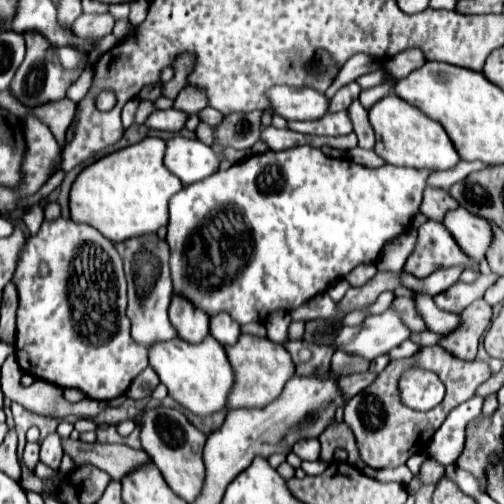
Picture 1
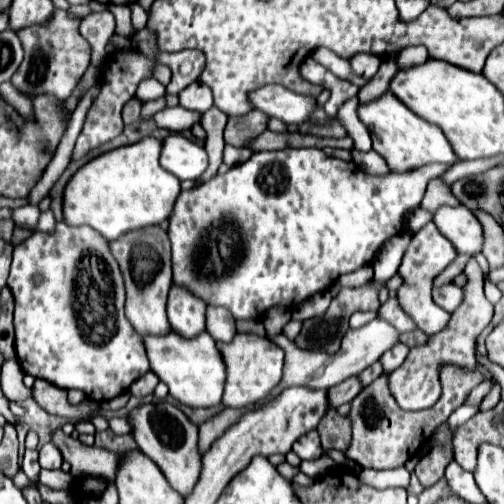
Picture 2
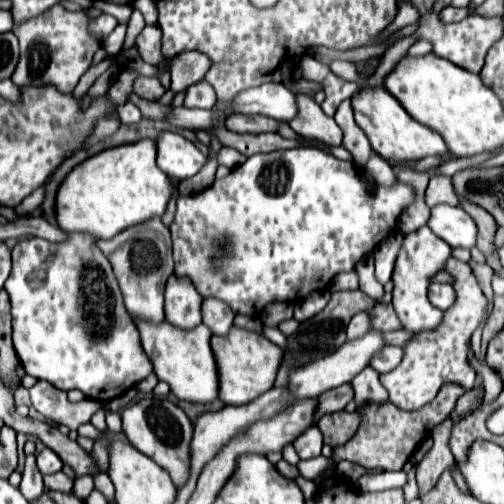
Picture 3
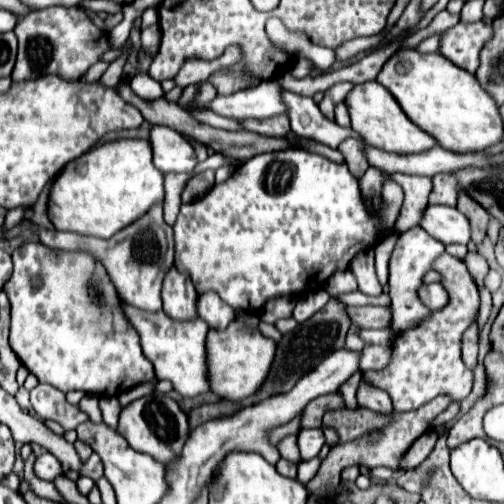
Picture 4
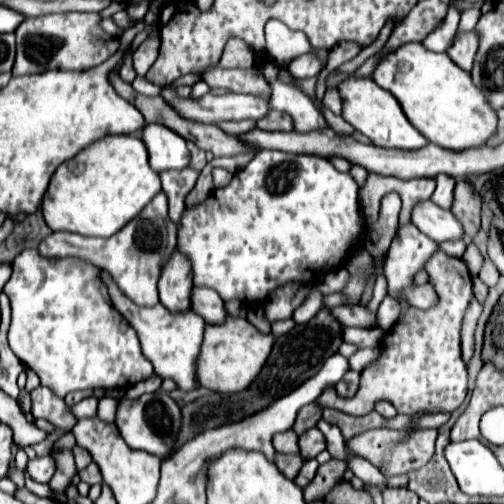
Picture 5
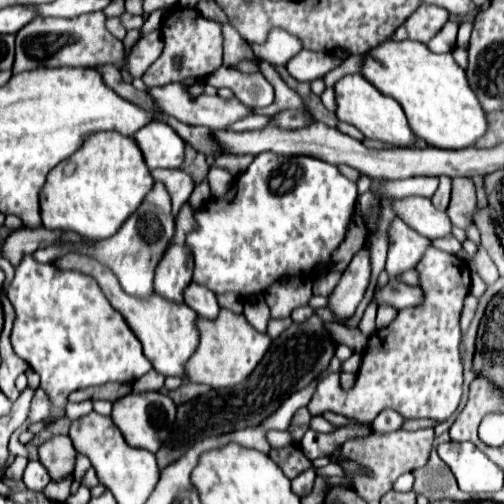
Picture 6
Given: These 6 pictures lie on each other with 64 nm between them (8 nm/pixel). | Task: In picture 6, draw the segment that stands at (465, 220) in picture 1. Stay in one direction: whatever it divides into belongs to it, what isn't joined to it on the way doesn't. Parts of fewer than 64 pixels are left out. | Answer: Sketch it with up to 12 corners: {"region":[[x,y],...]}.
{"region":[[428,198],[394,200],[392,212],[430,240],[448,236],[448,214]]}

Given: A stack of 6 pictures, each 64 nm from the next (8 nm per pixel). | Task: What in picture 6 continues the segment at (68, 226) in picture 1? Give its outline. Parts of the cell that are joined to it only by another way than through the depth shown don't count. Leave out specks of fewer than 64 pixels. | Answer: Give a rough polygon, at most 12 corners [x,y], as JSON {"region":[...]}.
{"region":[[24,256],[14,352],[52,408],[136,382],[140,340],[90,276]]}

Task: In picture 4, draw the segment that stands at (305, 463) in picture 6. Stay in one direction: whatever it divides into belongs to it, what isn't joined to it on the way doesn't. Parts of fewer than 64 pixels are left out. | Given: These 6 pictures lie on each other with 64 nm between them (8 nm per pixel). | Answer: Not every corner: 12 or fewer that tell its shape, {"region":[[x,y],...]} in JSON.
{"region":[[278,460],[276,470],[286,478],[296,478],[296,462]]}

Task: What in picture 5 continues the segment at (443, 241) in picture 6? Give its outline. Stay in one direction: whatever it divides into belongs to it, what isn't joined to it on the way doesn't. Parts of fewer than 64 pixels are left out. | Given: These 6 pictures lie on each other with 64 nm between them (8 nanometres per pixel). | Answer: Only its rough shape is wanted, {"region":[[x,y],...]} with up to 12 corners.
{"region":[[462,240],[440,242],[446,254],[462,258],[466,244]]}

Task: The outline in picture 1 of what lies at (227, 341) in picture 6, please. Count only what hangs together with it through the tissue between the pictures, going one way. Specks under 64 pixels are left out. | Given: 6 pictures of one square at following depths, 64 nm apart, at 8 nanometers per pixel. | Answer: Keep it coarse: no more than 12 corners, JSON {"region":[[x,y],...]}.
{"region":[[242,334],[228,410],[268,406],[294,374],[286,348]]}

